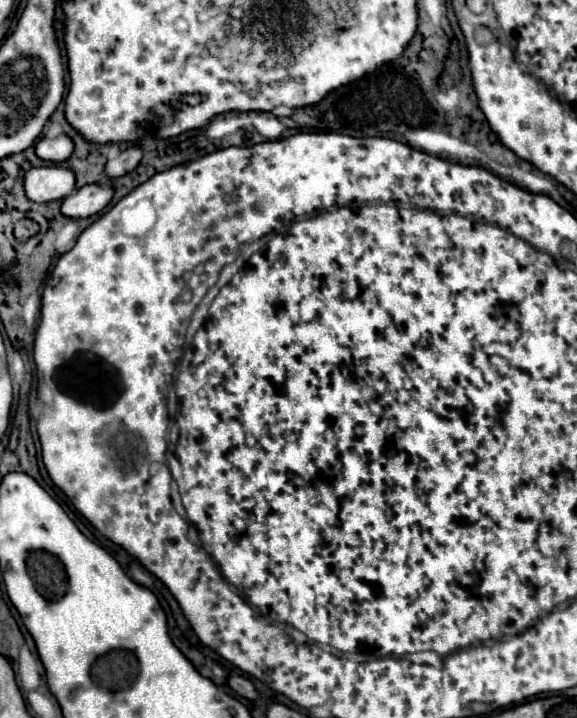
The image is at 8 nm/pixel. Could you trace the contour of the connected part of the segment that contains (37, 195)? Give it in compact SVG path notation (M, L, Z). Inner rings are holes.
M60 165L32 167L24 175L26 195L30 201L36 203L50 203L62 199L74 191L74 185L76 185L76 177L72 169Z

